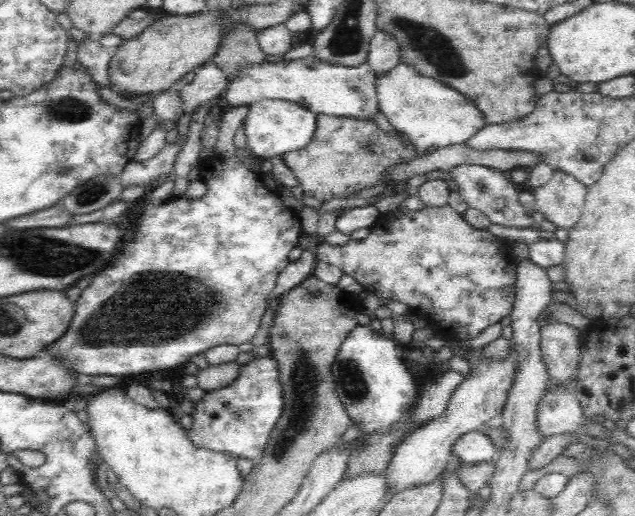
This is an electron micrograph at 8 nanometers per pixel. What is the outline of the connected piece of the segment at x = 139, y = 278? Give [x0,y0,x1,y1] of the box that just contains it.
[47,156,304,378]

